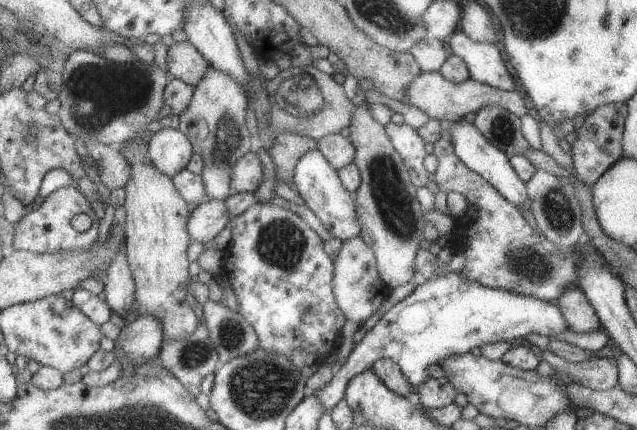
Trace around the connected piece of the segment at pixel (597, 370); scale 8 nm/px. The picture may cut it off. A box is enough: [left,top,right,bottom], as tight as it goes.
[521,334,618,390]

